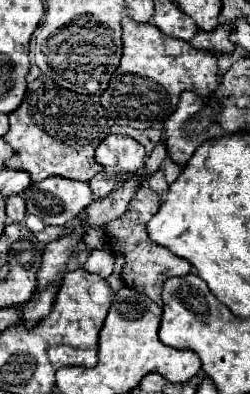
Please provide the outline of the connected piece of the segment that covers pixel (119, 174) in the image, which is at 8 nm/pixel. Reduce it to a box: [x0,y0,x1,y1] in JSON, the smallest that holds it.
[89,134,145,198]

